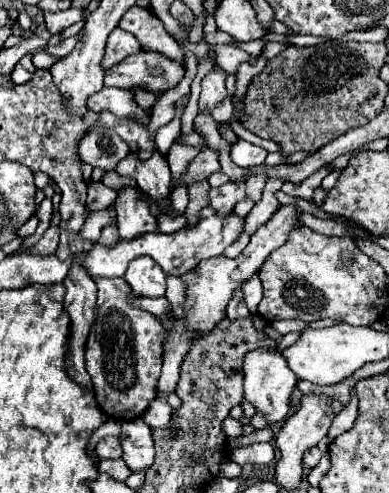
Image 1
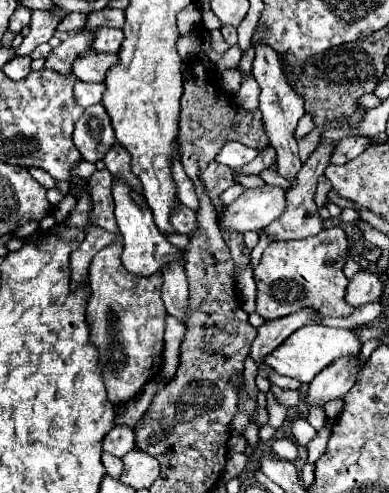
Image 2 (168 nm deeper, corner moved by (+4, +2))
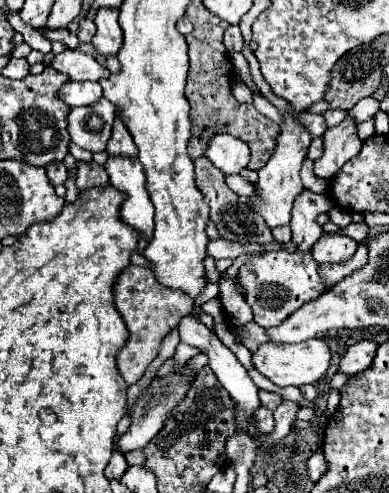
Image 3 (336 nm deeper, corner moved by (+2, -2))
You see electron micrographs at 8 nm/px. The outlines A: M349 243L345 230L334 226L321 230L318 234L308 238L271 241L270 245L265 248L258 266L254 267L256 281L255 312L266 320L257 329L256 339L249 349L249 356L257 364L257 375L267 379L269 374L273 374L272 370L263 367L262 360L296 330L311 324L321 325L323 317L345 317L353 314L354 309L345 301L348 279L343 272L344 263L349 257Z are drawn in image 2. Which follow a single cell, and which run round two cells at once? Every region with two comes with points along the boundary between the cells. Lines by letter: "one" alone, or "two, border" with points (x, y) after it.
A: two, border (323, 316), (313, 307), (307, 306), (266, 321)

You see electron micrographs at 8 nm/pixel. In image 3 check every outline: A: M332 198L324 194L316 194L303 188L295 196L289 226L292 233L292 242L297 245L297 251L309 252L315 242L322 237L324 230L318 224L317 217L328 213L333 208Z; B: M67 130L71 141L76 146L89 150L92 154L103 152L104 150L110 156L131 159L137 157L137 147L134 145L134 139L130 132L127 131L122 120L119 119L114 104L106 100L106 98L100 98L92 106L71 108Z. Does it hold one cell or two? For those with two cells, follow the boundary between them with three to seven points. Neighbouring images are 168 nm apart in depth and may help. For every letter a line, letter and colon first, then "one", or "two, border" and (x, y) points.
A: one
B: two, border (117, 116), (113, 120), (105, 150)

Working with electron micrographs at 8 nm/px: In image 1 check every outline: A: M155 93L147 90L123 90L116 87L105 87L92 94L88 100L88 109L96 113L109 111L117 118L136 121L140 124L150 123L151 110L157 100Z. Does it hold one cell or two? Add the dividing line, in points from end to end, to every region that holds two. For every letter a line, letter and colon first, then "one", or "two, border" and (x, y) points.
A: two, border (133, 91), (135, 101), (145, 109), (151, 109)

